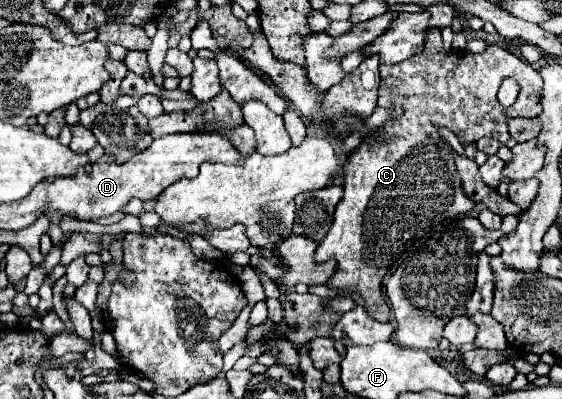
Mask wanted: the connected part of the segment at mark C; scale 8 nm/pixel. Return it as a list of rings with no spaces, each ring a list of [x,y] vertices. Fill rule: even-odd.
[[[427,30],[427,40],[425,40],[425,48],[423,48],[421,54],[415,54],[415,56],[411,56],[409,60],[403,60],[403,62],[399,62],[399,64],[380,64],[379,72],[381,79],[379,83],[379,106],[381,106],[381,108],[389,108],[389,110],[395,108],[395,106],[401,106],[401,108],[403,108],[403,116],[401,116],[399,120],[385,122],[385,124],[377,130],[377,134],[375,134],[373,138],[369,138],[367,142],[361,142],[361,146],[359,146],[357,150],[353,150],[351,156],[347,158],[347,162],[345,162],[345,166],[343,166],[343,176],[345,176],[343,190],[345,190],[345,194],[343,194],[343,198],[341,198],[341,202],[339,202],[335,214],[333,214],[331,230],[327,232],[327,236],[323,238],[323,242],[319,244],[319,248],[317,248],[317,252],[315,252],[315,260],[317,260],[317,262],[325,262],[325,260],[329,260],[329,258],[335,258],[335,260],[339,262],[339,266],[337,266],[337,270],[335,270],[335,274],[331,276],[331,280],[329,280],[327,286],[329,286],[329,288],[341,288],[341,290],[347,290],[347,292],[359,292],[359,294],[363,296],[363,300],[365,300],[367,312],[369,312],[375,320],[387,322],[387,310],[389,310],[389,306],[387,306],[387,300],[385,300],[385,296],[383,296],[383,292],[381,292],[381,282],[383,282],[383,276],[387,274],[387,270],[397,262],[397,256],[399,256],[399,250],[397,250],[397,248],[399,248],[399,242],[421,242],[421,244],[413,244],[413,248],[411,248],[411,254],[413,254],[413,250],[419,250],[419,246],[423,246],[423,242],[427,242],[427,238],[429,238],[429,228],[431,228],[431,232],[433,232],[435,228],[441,226],[441,222],[445,222],[445,220],[449,220],[449,218],[459,218],[461,214],[469,212],[469,210],[475,206],[475,202],[463,192],[461,178],[459,178],[459,174],[457,174],[457,170],[455,170],[453,152],[451,152],[449,144],[439,136],[437,128],[447,128],[447,130],[451,130],[463,144],[475,144],[475,142],[477,142],[479,138],[483,138],[483,136],[497,138],[501,144],[505,144],[505,142],[509,140],[507,122],[509,122],[511,118],[515,118],[515,116],[521,116],[521,118],[535,118],[535,116],[541,114],[539,90],[543,88],[543,78],[541,78],[541,74],[539,74],[533,66],[529,66],[527,62],[519,60],[515,54],[511,54],[511,52],[499,48],[497,44],[491,44],[483,54],[471,54],[471,52],[467,52],[467,50],[451,50],[451,52],[447,52],[447,50],[443,48],[441,32],[439,32],[439,30]],[[509,76],[513,76],[513,78],[517,80],[517,84],[521,86],[521,92],[519,92],[519,98],[515,100],[513,106],[503,108],[503,106],[497,102],[497,90],[499,90],[501,82],[503,82],[505,78],[509,78]],[[431,220],[435,220],[435,228],[429,224]]]

